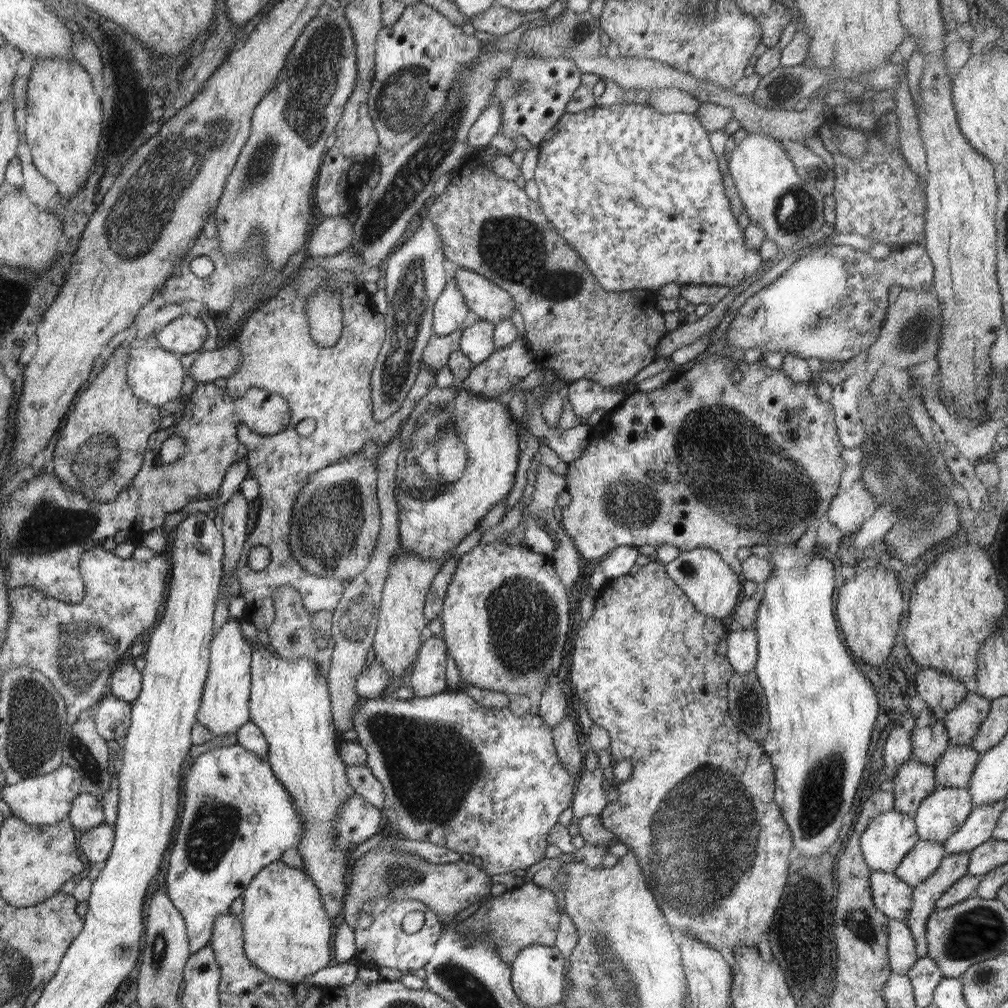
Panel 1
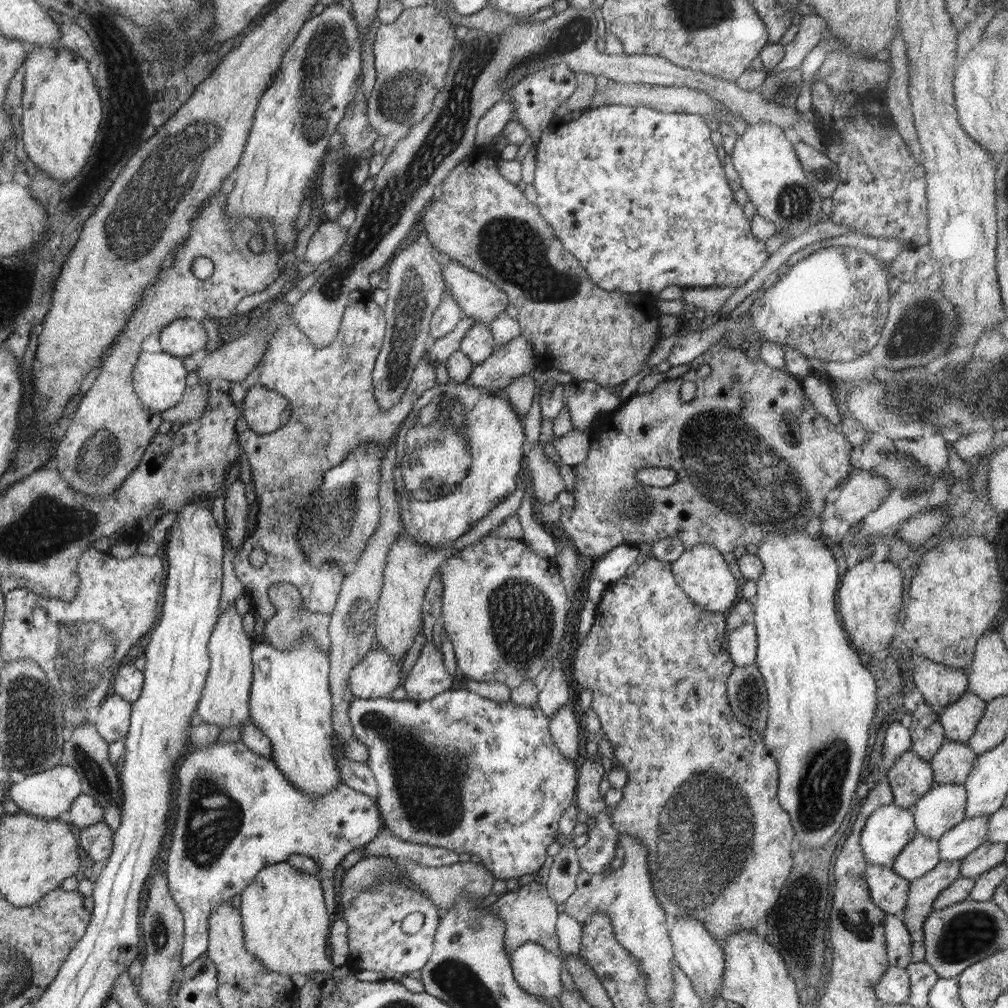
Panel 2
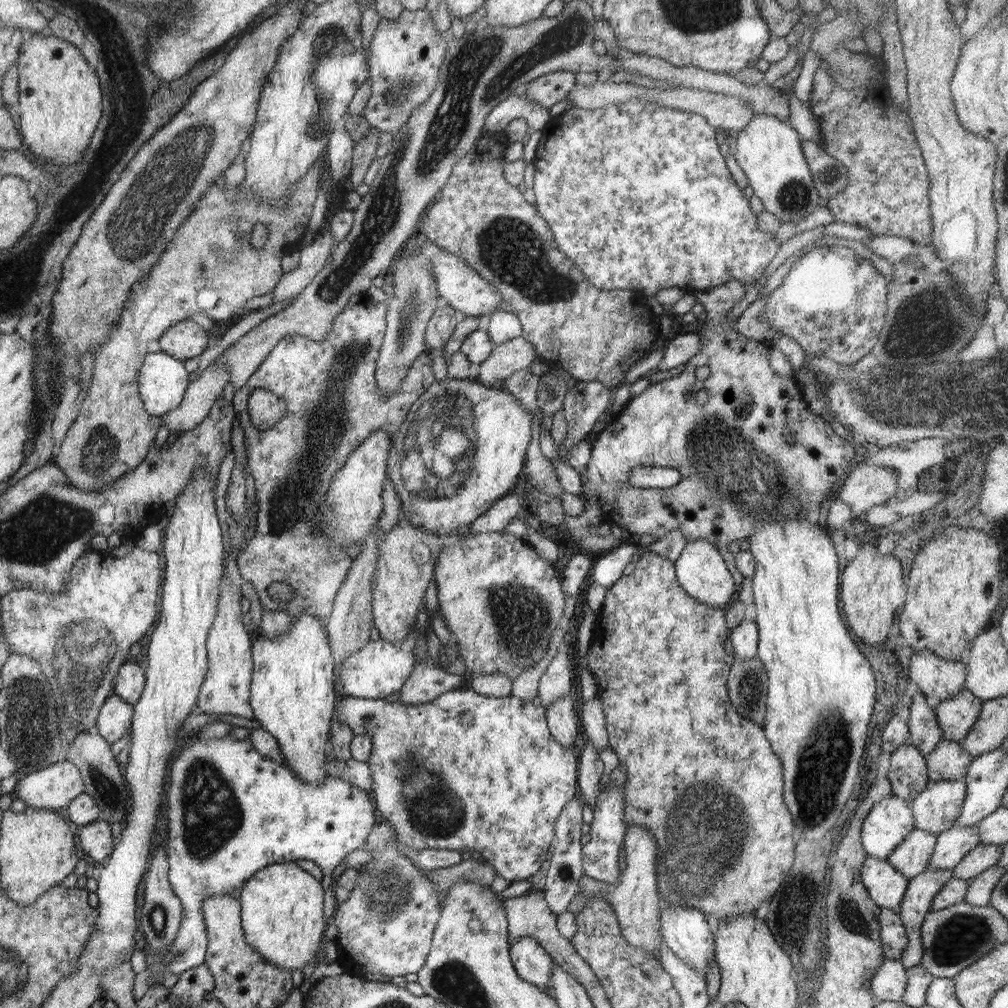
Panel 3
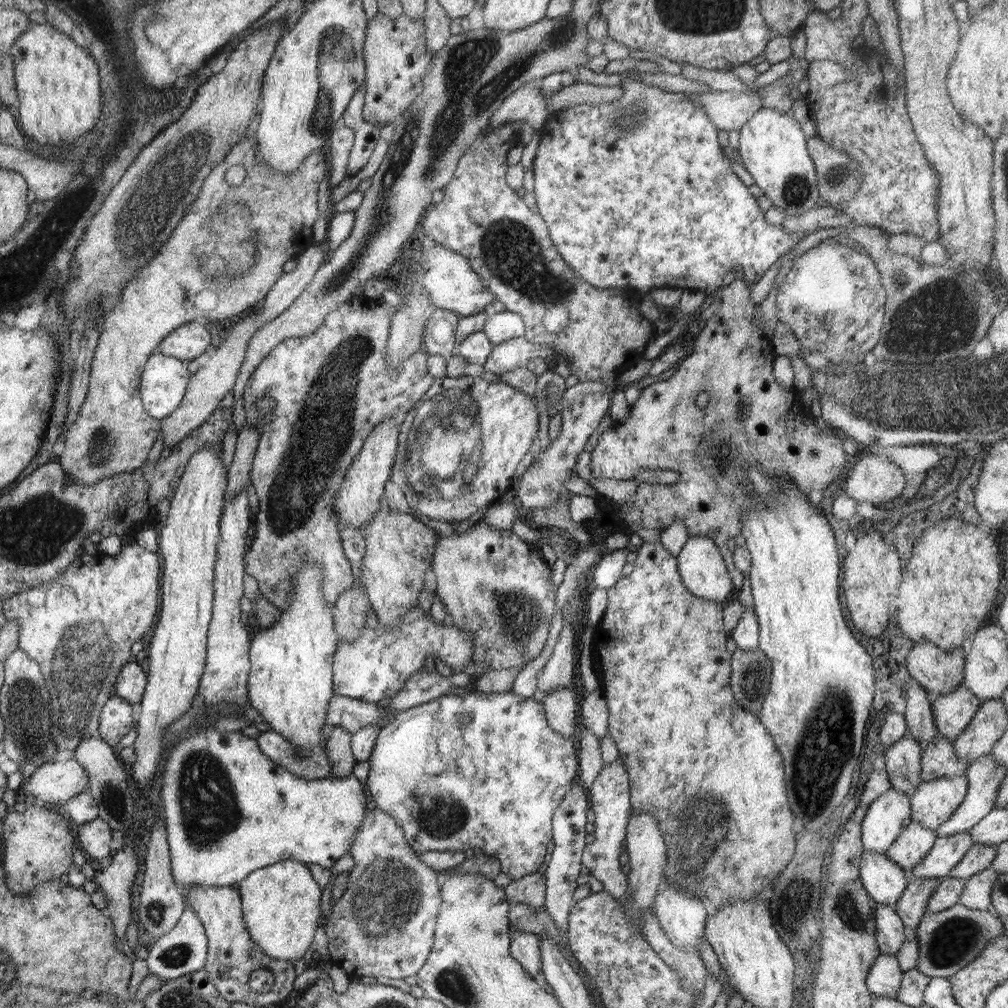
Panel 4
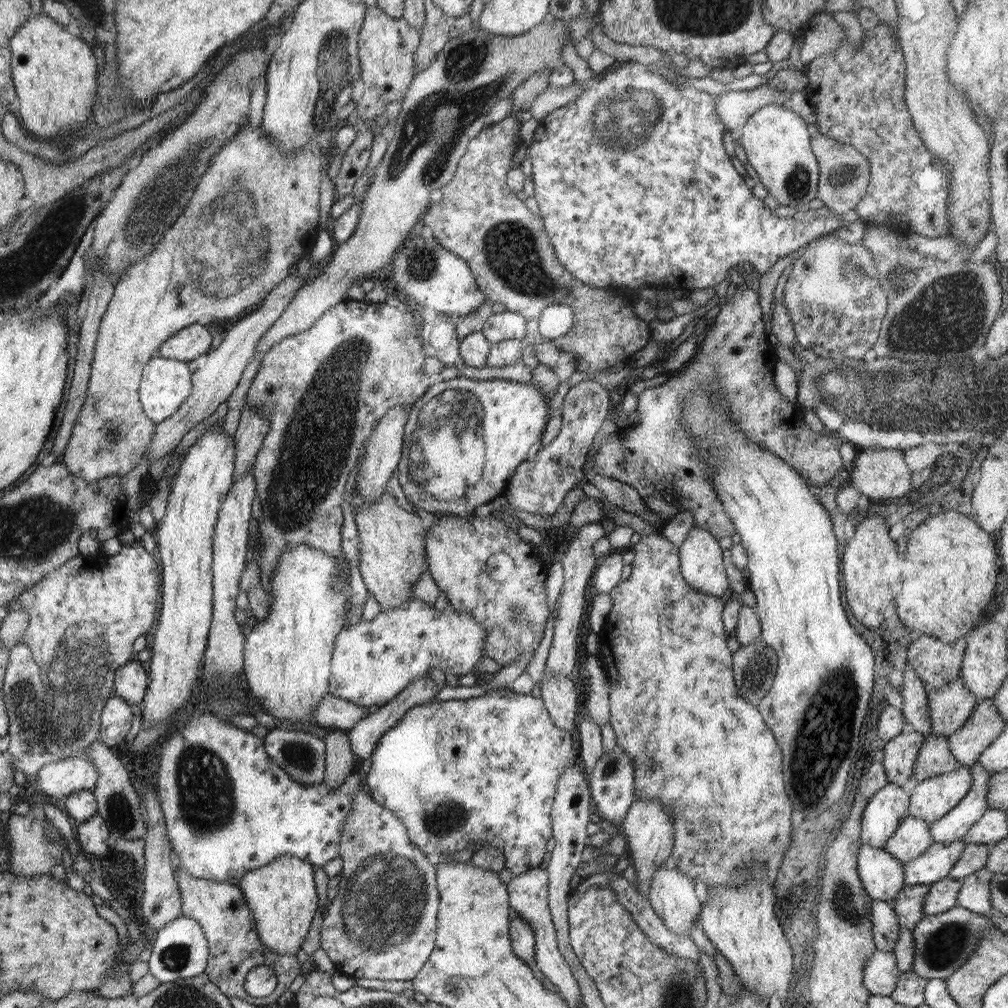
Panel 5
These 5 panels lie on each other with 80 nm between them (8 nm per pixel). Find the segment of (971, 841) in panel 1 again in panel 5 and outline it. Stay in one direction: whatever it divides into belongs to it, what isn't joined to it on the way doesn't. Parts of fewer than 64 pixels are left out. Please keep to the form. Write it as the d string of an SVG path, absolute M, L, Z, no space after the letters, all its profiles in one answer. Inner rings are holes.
M963 839L952 844L933 843L920 857L903 863L905 884L932 884L944 880L950 876L966 844Z

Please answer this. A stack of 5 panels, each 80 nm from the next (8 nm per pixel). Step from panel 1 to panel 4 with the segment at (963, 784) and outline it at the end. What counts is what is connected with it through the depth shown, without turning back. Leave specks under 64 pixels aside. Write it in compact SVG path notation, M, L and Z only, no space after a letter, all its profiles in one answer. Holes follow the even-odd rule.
M938 736L921 754L922 782L943 777L958 777L966 775L969 760L958 756L954 750L954 743L944 736Z

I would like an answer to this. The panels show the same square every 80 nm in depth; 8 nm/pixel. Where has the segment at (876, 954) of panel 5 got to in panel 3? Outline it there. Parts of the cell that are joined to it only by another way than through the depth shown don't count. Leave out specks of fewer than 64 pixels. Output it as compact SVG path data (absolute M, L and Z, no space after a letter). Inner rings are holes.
M885 957L870 983L876 1000L902 1001L907 985L906 971L907 968L900 961Z

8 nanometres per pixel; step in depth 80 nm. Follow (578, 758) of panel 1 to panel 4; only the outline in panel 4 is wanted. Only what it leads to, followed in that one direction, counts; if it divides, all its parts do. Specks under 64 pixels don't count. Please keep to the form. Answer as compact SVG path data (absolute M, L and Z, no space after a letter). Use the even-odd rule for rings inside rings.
M570 685L557 688L545 694L541 701L550 728L553 728L566 740L573 741L581 726L581 720L578 719L580 718L579 706L574 689Z

